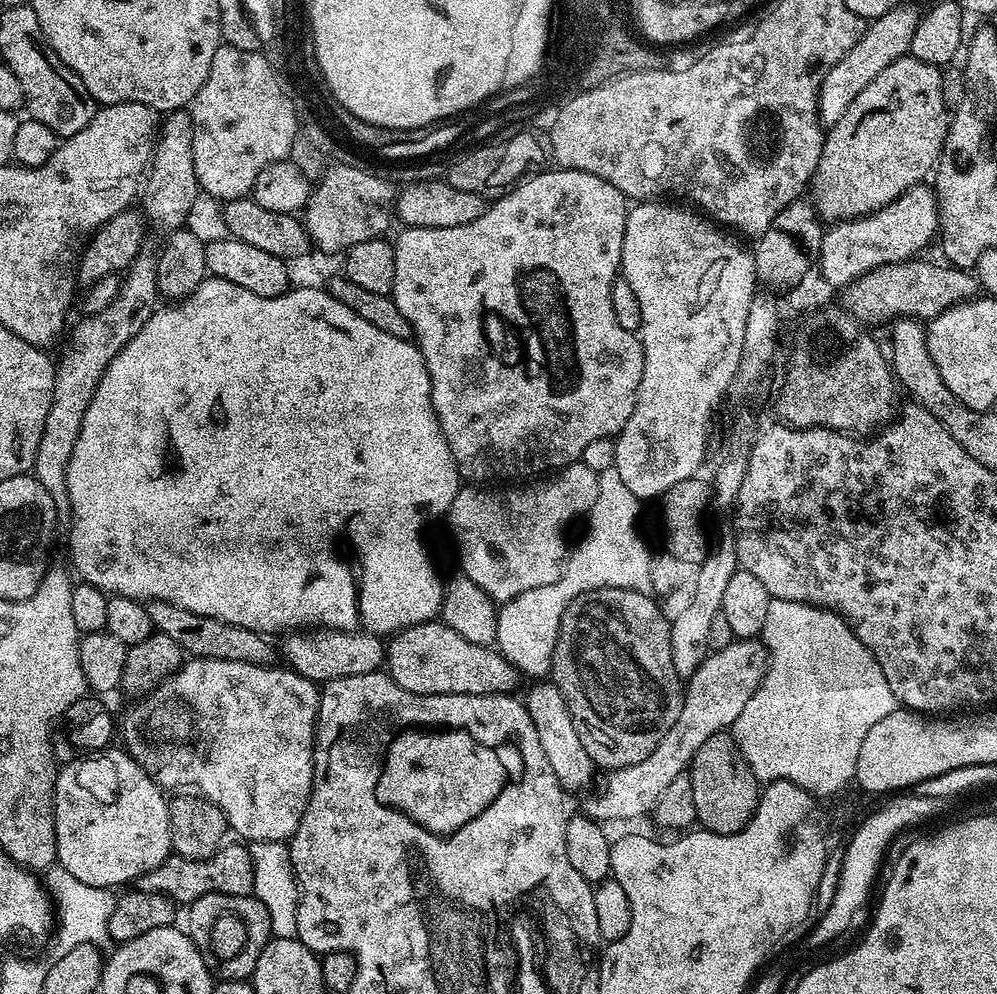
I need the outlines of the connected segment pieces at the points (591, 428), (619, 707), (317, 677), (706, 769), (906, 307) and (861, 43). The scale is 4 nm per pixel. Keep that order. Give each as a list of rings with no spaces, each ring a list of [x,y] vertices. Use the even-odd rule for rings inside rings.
[[[557,167],[556,172],[548,172],[549,170],[541,170],[535,176],[529,176],[514,190],[510,190],[505,196],[497,196],[485,207],[484,212],[478,218],[474,218],[474,222],[466,222],[466,226],[446,226],[445,228],[410,228],[405,227],[404,232],[400,232],[394,239],[394,286],[392,287],[391,298],[398,306],[398,310],[402,310],[406,320],[410,322],[414,333],[414,343],[420,349],[426,368],[428,377],[432,382],[432,400],[436,407],[436,417],[440,423],[442,434],[446,438],[450,450],[454,454],[454,462],[459,470],[461,477],[468,482],[492,482],[495,476],[520,476],[527,468],[533,468],[536,474],[544,474],[549,470],[559,470],[565,468],[568,464],[577,463],[581,459],[580,456],[587,450],[591,444],[599,442],[603,436],[609,438],[615,437],[622,430],[622,426],[626,426],[626,422],[630,418],[630,414],[634,414],[634,406],[636,405],[636,392],[640,388],[642,382],[642,370],[644,369],[644,348],[640,344],[640,337],[630,330],[622,330],[622,326],[618,323],[618,318],[614,318],[614,305],[610,303],[610,290],[614,286],[614,282],[618,279],[620,272],[620,259],[622,258],[622,238],[626,230],[626,218],[628,217],[629,201],[614,186],[610,186],[610,182],[606,182],[602,178],[598,178],[594,174],[586,174],[582,170],[574,170],[573,168]]]
[[[599,588],[590,590],[586,594],[578,594],[578,598],[574,598],[574,602],[570,602],[570,606],[566,606],[566,614],[562,614],[558,642],[554,646],[552,655],[550,680],[551,683],[558,686],[558,690],[562,690],[562,698],[566,698],[566,706],[570,710],[570,718],[574,722],[574,730],[578,730],[578,738],[582,738],[582,746],[586,746],[586,754],[590,754],[590,758],[600,770],[634,766],[638,762],[642,762],[642,758],[647,758],[653,752],[654,746],[658,746],[658,742],[662,742],[662,738],[666,738],[670,726],[674,726],[674,721],[677,720],[678,714],[682,710],[684,688],[679,674],[674,670],[674,654],[670,650],[672,625],[665,609],[663,612],[651,600],[652,598],[649,593],[635,592],[629,588]]]
[[[316,626],[311,630],[289,631],[283,640],[282,656],[288,659],[285,660],[287,667],[308,680],[327,682],[343,676],[370,674],[381,671],[386,664],[385,641],[374,632],[344,632],[341,628]]]
[[[731,731],[714,734],[706,738],[702,746],[698,746],[698,754],[694,754],[690,773],[699,827],[718,834],[741,832],[756,812],[762,784],[750,770],[746,758],[742,758],[742,750],[738,750]]]
[[[913,258],[878,266],[865,276],[858,277],[843,289],[843,307],[868,326],[873,326],[879,320],[888,322],[893,318],[915,318],[927,322],[942,310],[973,299],[981,291],[980,281],[971,271],[954,268],[947,262],[935,264],[932,260],[924,259]]]
[[[897,6],[865,27],[864,33],[860,35],[858,42],[854,42],[846,58],[836,63],[830,69],[830,74],[822,78],[822,86],[818,94],[818,114],[821,125],[831,126],[834,122],[838,122],[838,118],[842,118],[850,102],[854,102],[854,98],[858,98],[858,94],[866,90],[866,86],[870,86],[870,82],[874,82],[874,78],[878,78],[878,74],[882,74],[882,70],[890,66],[890,62],[909,55],[914,30],[918,26],[921,15],[921,9]]]

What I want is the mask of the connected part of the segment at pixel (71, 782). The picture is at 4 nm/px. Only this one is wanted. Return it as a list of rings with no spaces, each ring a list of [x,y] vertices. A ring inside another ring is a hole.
[[[109,746],[87,754],[80,754],[69,759],[65,764],[68,765],[65,768],[63,765],[56,774],[56,858],[60,866],[65,867],[70,874],[74,874],[75,878],[86,882],[89,886],[115,889],[116,884],[131,885],[142,874],[152,872],[154,866],[158,866],[167,856],[173,855],[172,839],[170,838],[170,814],[168,813],[169,801],[160,785],[146,774],[144,767],[134,757],[129,756],[123,747]]]

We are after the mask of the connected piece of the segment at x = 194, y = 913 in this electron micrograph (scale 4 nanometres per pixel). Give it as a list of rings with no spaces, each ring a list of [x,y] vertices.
[[[217,892],[202,894],[202,898],[198,898],[192,904],[187,905],[186,912],[188,912],[186,931],[201,950],[207,949],[207,944],[212,940],[212,931],[215,930],[216,923],[223,916],[237,916],[244,923],[244,932],[248,937],[245,938],[240,953],[237,956],[230,957],[229,960],[220,960],[214,964],[215,971],[217,973],[220,971],[219,975],[224,978],[236,978],[241,974],[250,974],[258,962],[258,954],[262,954],[262,950],[267,946],[268,941],[273,939],[270,914],[266,910],[266,906],[262,906],[262,902],[256,899],[255,895],[227,896]]]

